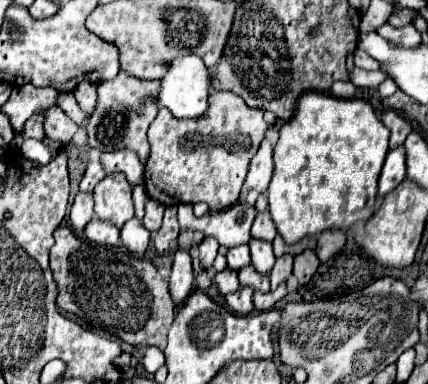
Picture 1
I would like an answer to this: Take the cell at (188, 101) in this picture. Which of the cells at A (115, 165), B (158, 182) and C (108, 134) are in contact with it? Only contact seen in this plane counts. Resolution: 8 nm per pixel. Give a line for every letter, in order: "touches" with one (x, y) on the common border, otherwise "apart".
A: apart
B: touches (187, 118)
C: touches (155, 94)

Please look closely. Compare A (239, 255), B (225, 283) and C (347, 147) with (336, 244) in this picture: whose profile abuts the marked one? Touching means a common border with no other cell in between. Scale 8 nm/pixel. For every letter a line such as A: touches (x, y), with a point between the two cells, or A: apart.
A: apart
B: apart
C: touches (327, 229)

